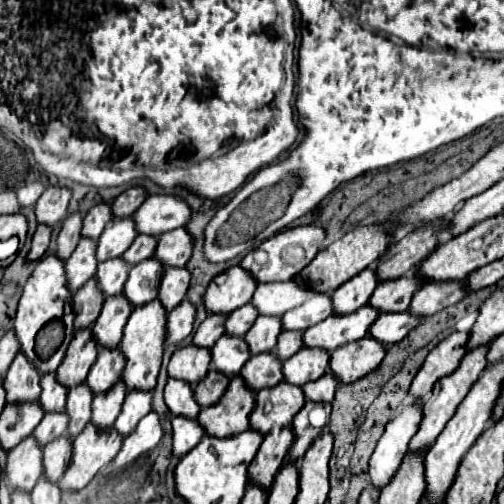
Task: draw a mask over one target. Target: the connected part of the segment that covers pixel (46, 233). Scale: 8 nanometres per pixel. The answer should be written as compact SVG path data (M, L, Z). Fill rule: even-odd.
M38 225L36 233L34 233L34 237L32 237L32 249L30 249L30 253L26 255L26 261L28 261L28 263L30 263L30 261L38 261L38 259L46 253L48 243L50 243L50 231L52 231L52 227L48 227L48 225Z

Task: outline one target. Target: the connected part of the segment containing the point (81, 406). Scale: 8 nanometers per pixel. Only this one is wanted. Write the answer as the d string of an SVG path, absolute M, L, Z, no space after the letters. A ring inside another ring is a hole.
M86 383L74 387L68 391L66 401L66 413L68 413L68 437L74 439L82 433L82 429L90 423L90 405L92 405L92 393Z

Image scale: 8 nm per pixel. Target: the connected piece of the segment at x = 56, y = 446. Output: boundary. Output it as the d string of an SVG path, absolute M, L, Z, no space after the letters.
M60 437L48 443L42 451L42 457L44 457L42 475L50 483L58 483L60 477L64 475L64 469L68 469L68 461L72 457L72 441L68 441L68 437Z

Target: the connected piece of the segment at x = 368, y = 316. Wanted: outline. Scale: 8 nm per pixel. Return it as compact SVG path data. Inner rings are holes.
M370 305L360 307L352 315L328 317L322 323L304 331L304 337L302 337L304 347L310 347L310 349L318 347L318 349L332 353L334 349L338 349L350 341L358 341L358 339L366 337L366 331L376 317L378 317L378 311L372 309Z

